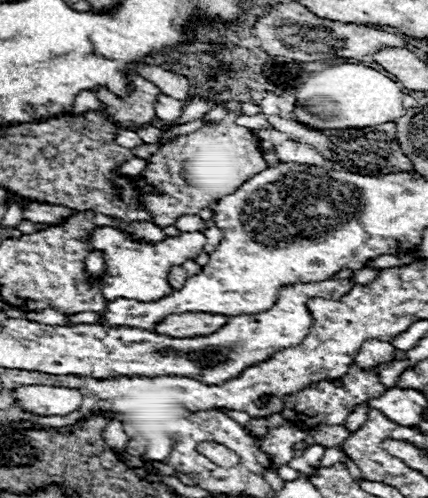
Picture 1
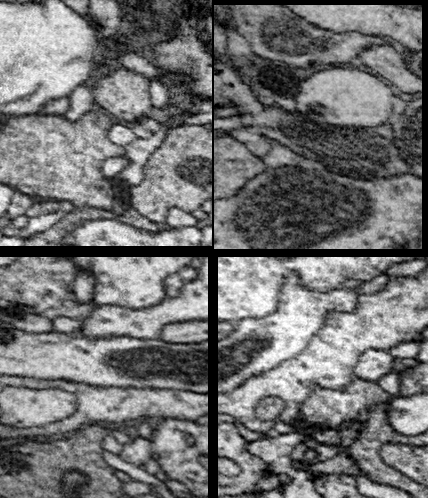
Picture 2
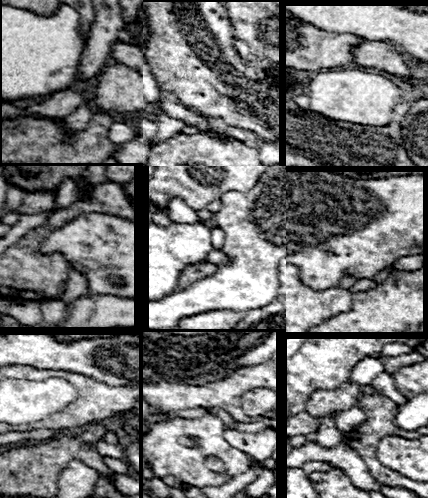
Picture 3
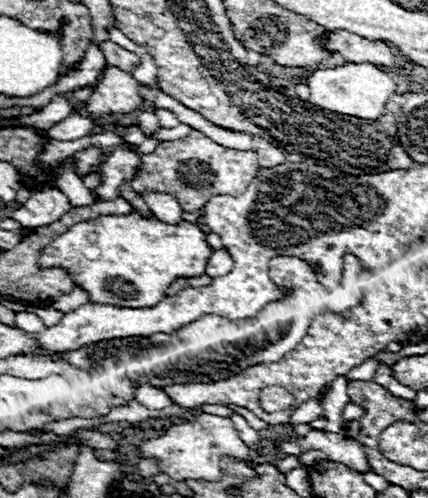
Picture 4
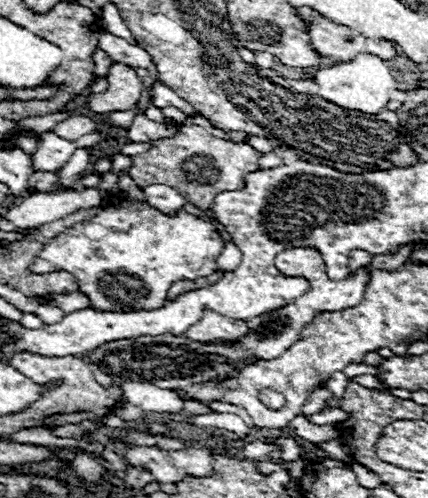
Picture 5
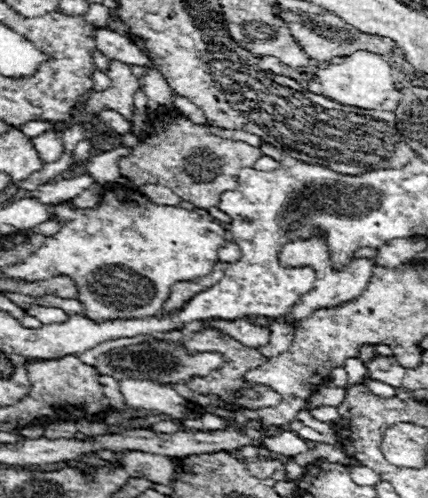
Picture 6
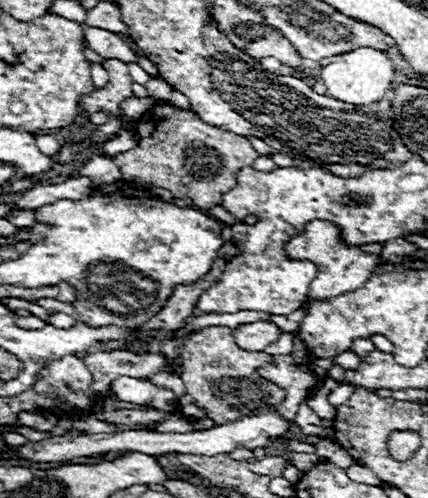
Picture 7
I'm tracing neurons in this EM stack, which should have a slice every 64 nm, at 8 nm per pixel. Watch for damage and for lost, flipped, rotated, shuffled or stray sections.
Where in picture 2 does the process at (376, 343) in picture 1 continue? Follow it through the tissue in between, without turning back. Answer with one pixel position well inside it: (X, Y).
(375, 364)

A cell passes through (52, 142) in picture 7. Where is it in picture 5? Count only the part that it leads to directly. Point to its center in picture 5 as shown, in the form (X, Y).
(53, 152)

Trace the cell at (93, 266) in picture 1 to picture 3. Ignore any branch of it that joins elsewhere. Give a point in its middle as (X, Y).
(76, 287)

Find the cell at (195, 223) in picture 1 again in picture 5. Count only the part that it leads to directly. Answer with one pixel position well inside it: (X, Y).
(164, 198)

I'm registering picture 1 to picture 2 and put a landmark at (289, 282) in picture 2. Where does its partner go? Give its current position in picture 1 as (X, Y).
(286, 274)

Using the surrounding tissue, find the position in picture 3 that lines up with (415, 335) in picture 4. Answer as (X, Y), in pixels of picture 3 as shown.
(412, 343)

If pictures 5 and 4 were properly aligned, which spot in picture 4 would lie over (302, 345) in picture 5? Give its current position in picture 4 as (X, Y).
(306, 343)

